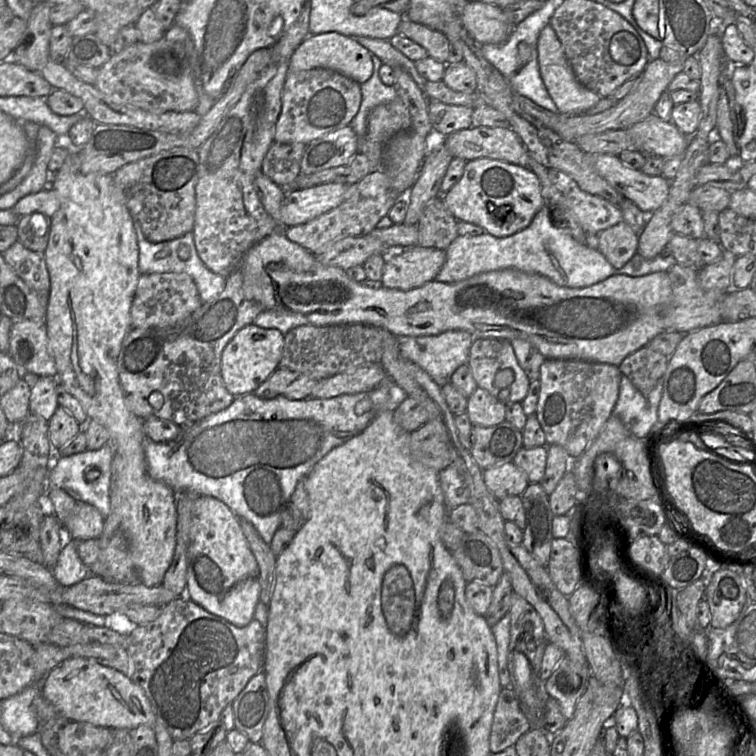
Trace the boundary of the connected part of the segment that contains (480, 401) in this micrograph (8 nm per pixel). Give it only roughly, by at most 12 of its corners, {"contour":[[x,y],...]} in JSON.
{"contour":[[485,389],[468,397],[473,426],[505,421],[506,405]]}

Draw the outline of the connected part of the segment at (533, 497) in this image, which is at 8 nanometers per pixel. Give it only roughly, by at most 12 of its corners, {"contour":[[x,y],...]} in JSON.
{"contour":[[540,483],[521,495],[522,546],[547,567],[552,535],[548,495]]}

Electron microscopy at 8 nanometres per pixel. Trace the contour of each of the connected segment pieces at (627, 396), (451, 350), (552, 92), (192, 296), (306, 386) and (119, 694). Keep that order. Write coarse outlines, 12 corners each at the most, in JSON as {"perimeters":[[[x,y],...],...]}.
{"perimeters":[[[622,375],[612,414],[634,437],[656,427],[662,378],[644,395]],[[398,337],[400,354],[440,386],[468,363],[474,337]],[[550,24],[539,34],[541,78],[561,114],[600,101],[577,80]],[[186,273],[141,274],[131,327],[170,328],[202,304]],[[279,366],[253,393],[262,399],[311,397],[318,382]],[[94,659],[52,669],[42,694],[67,720],[154,727],[143,689]]]}

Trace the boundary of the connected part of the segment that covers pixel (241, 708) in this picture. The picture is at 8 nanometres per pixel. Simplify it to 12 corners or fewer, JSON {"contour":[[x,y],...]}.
{"contour":[[264,671],[232,703],[234,728],[261,743],[270,700]]}

